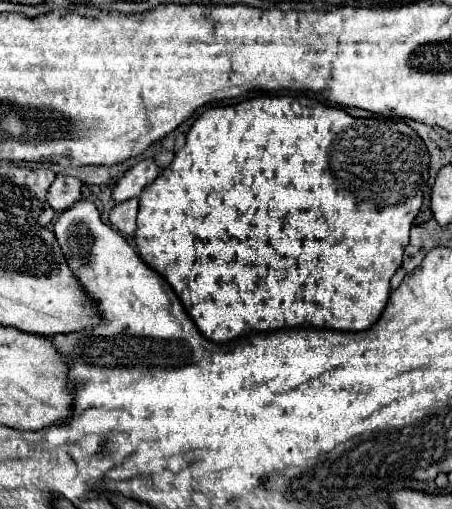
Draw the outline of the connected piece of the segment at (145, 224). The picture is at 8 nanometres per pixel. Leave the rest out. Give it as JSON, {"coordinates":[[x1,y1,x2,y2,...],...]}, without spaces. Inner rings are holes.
{"coordinates":[[257,97,228,106,208,108,190,128,186,146,176,152,172,164,144,188,138,210,136,248,140,258,174,288,198,330,216,344,226,344,248,332,282,328,328,328,344,332,368,330,386,308,390,278,402,264,412,222,422,206,422,186,428,180,428,150,420,136,402,121,390,118,354,118,346,110,326,108,306,97]]}

